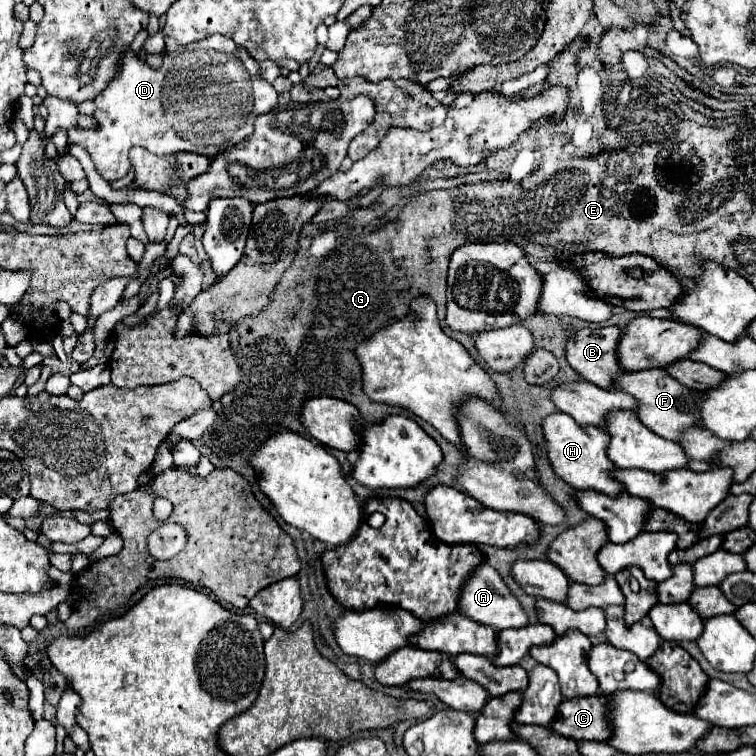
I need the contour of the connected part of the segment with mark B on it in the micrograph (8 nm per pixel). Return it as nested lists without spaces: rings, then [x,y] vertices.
[[[619,327],[579,329],[567,339],[565,353],[569,365],[589,383],[597,387],[615,387],[613,377],[623,371],[617,361]]]

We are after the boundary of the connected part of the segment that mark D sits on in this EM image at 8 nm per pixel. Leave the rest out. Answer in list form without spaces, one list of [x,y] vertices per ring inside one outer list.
[[[207,37],[205,41],[195,43],[195,47],[181,51],[181,55],[165,55],[163,67],[157,71],[143,63],[141,57],[137,57],[133,51],[125,51],[119,63],[119,75],[113,79],[113,85],[109,85],[109,89],[105,89],[95,99],[95,105],[95,117],[97,121],[101,121],[101,129],[93,131],[73,127],[69,129],[69,141],[83,145],[89,151],[101,177],[113,183],[127,175],[129,149],[135,145],[145,147],[155,155],[195,151],[207,157],[215,157],[217,153],[221,153],[221,149],[229,149],[229,145],[235,145],[237,141],[251,137],[255,117],[269,113],[277,105],[277,91],[271,83],[263,81],[259,73],[253,79],[241,59],[235,59],[231,53],[221,53],[221,49],[217,49],[215,53],[215,41],[213,37]]]

